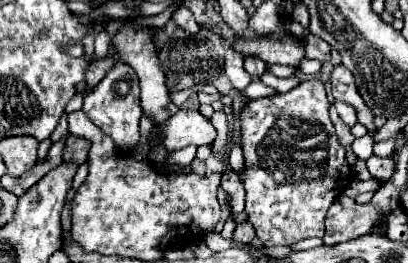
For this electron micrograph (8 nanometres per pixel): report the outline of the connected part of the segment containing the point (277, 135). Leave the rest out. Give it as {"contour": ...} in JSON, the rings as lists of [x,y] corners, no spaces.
{"contour":[[[311,79],[287,93],[255,99],[241,113],[243,155],[247,165],[241,175],[241,183],[247,191],[245,213],[249,215],[247,221],[255,227],[263,245],[291,245],[307,237],[323,237],[327,209],[351,181],[351,167],[329,119],[329,105],[323,81]]]}

